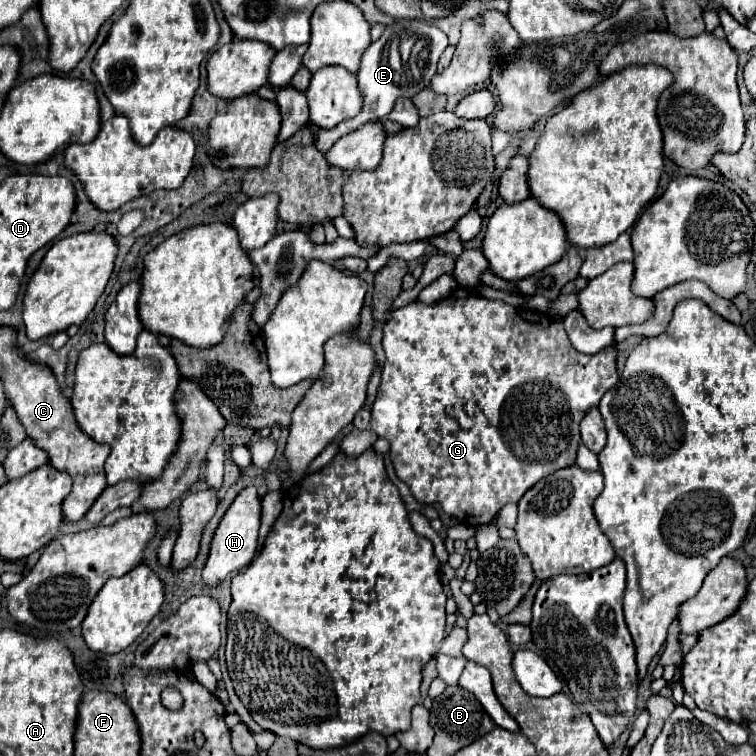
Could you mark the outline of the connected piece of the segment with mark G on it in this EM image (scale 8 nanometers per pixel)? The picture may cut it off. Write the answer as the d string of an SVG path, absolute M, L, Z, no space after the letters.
M454 289L448 297L434 305L424 305L420 301L408 303L406 307L400 307L392 313L392 317L384 325L384 339L382 347L386 353L384 369L382 369L382 379L380 387L372 405L372 421L370 429L376 431L380 437L390 441L390 455L392 463L396 469L396 475L410 487L412 495L416 501L426 503L426 505L440 505L446 515L456 517L464 525L480 527L486 523L492 523L492 519L498 515L498 511L506 503L518 503L522 495L536 485L540 479L546 475L570 467L576 463L576 451L580 445L580 421L588 413L590 407L598 407L602 395L618 381L618 369L616 369L616 359L618 359L618 349L616 345L604 347L596 355L582 355L574 351L564 325L560 321L554 321L546 317L544 313L536 311L526 311L512 307L504 301L492 301L478 297L478 293L468 291L468 289Z

